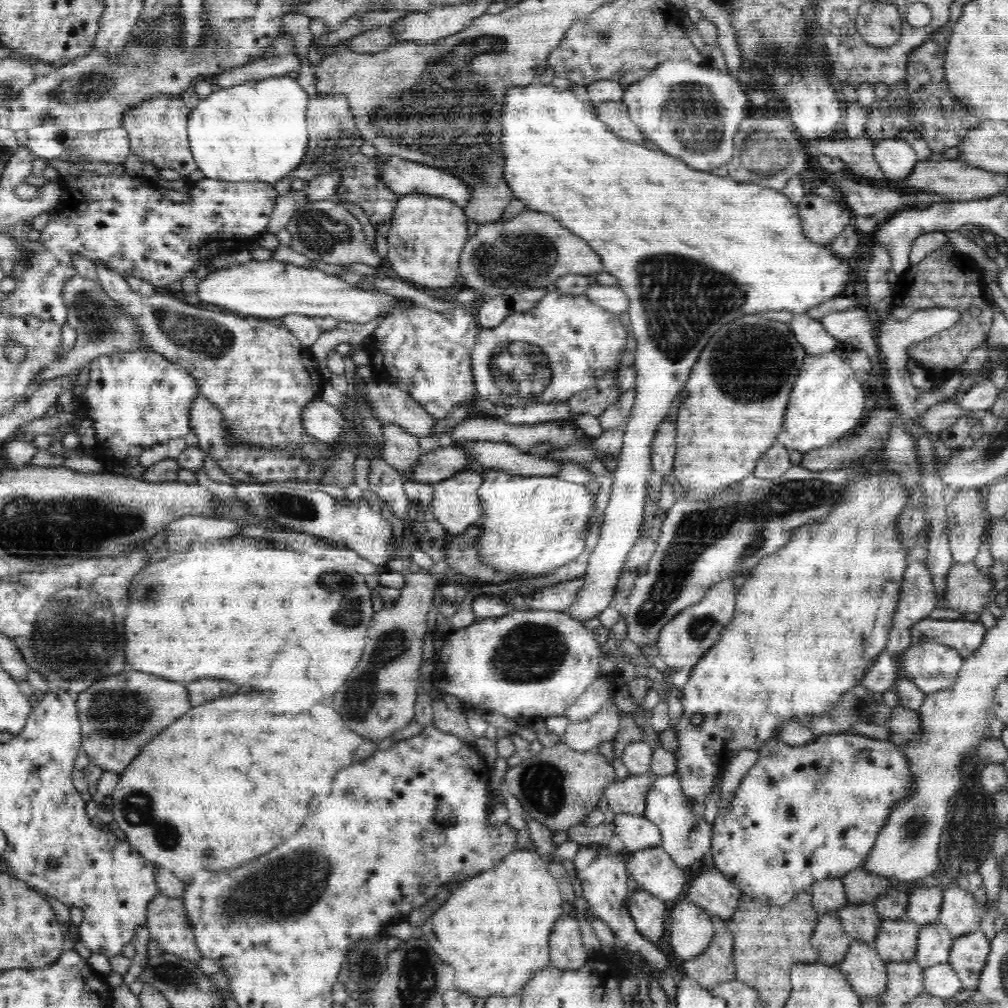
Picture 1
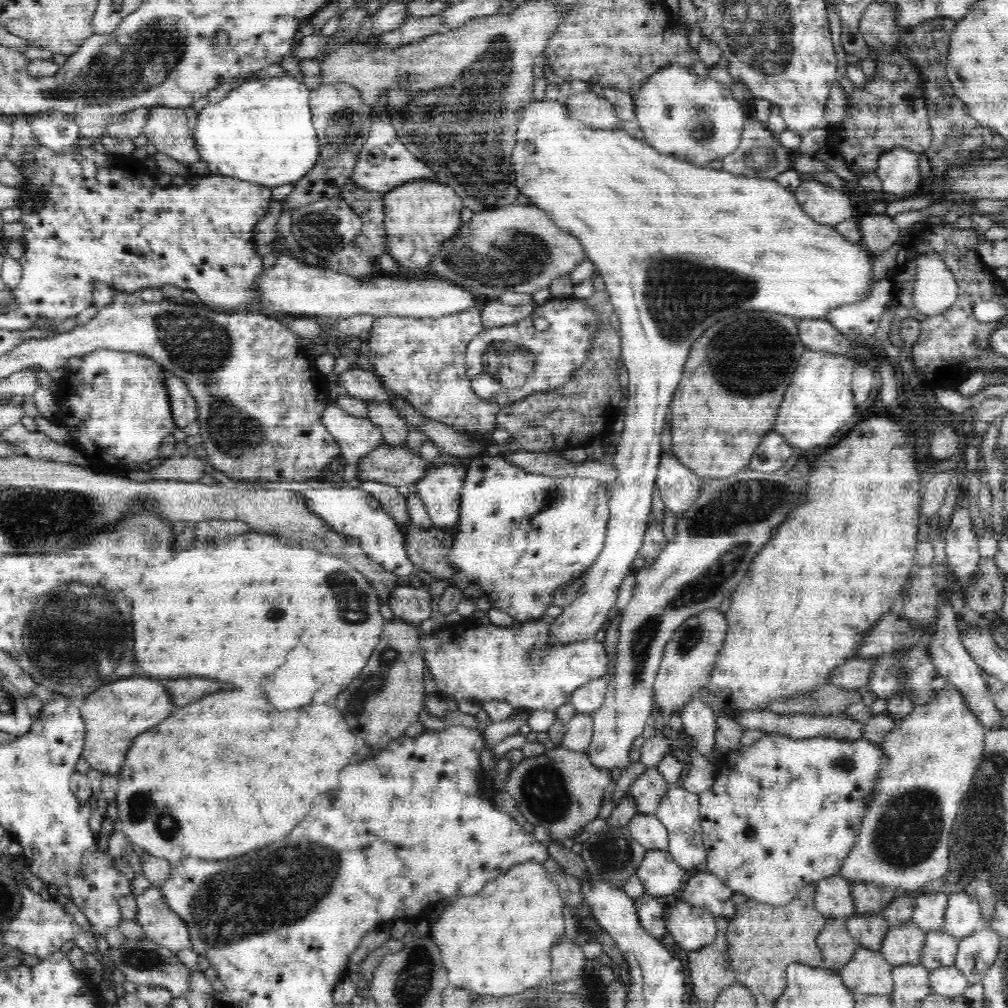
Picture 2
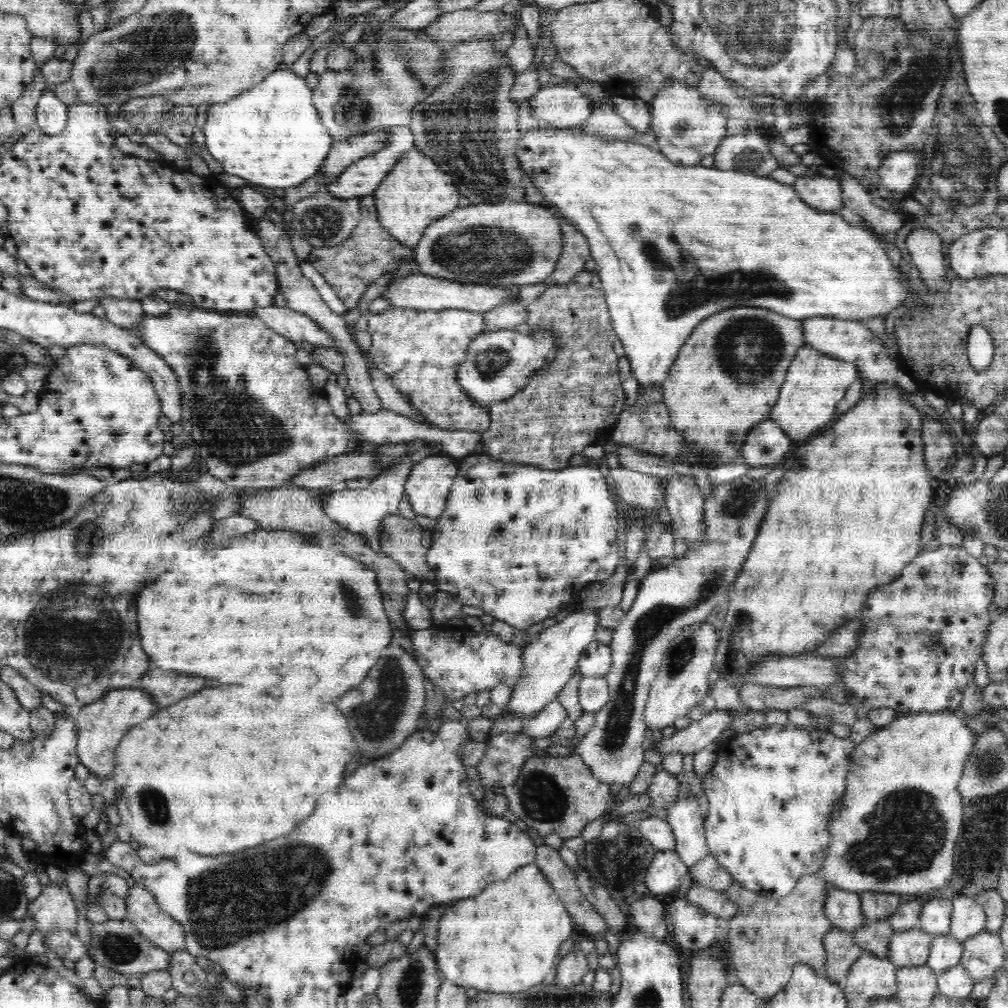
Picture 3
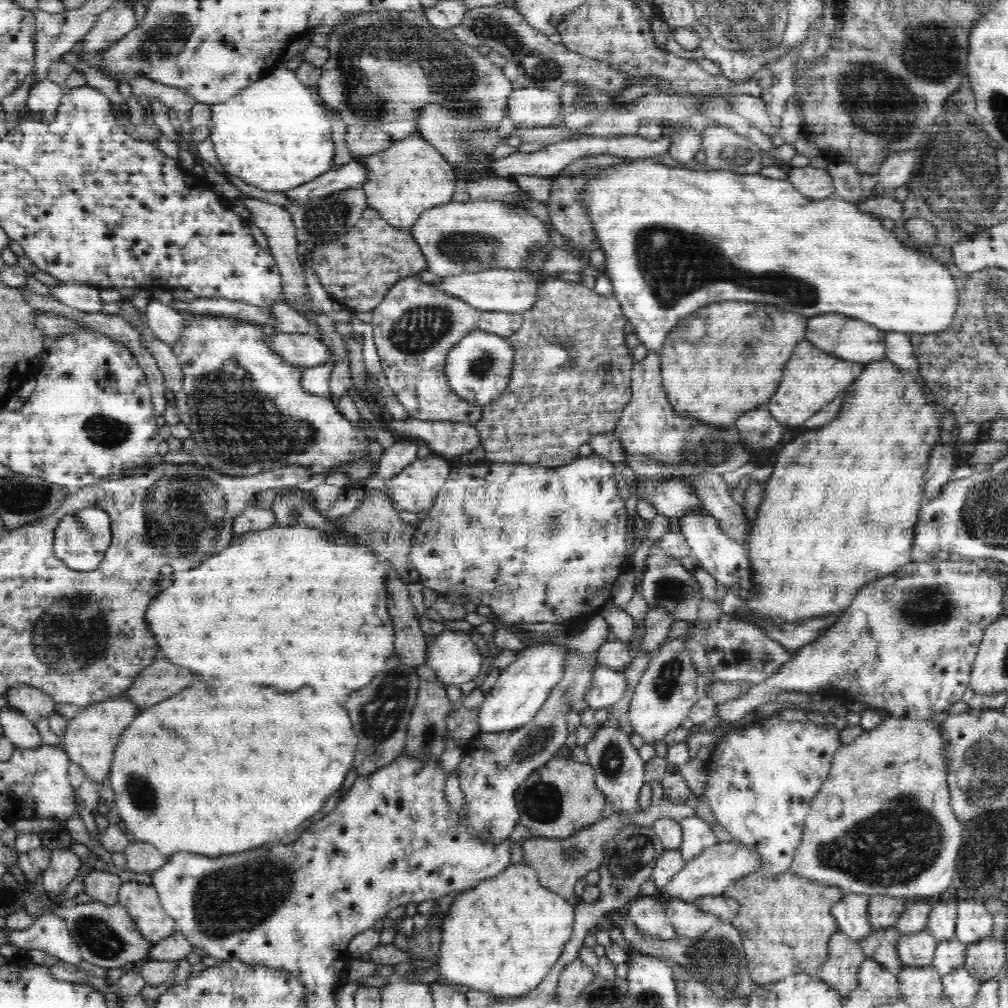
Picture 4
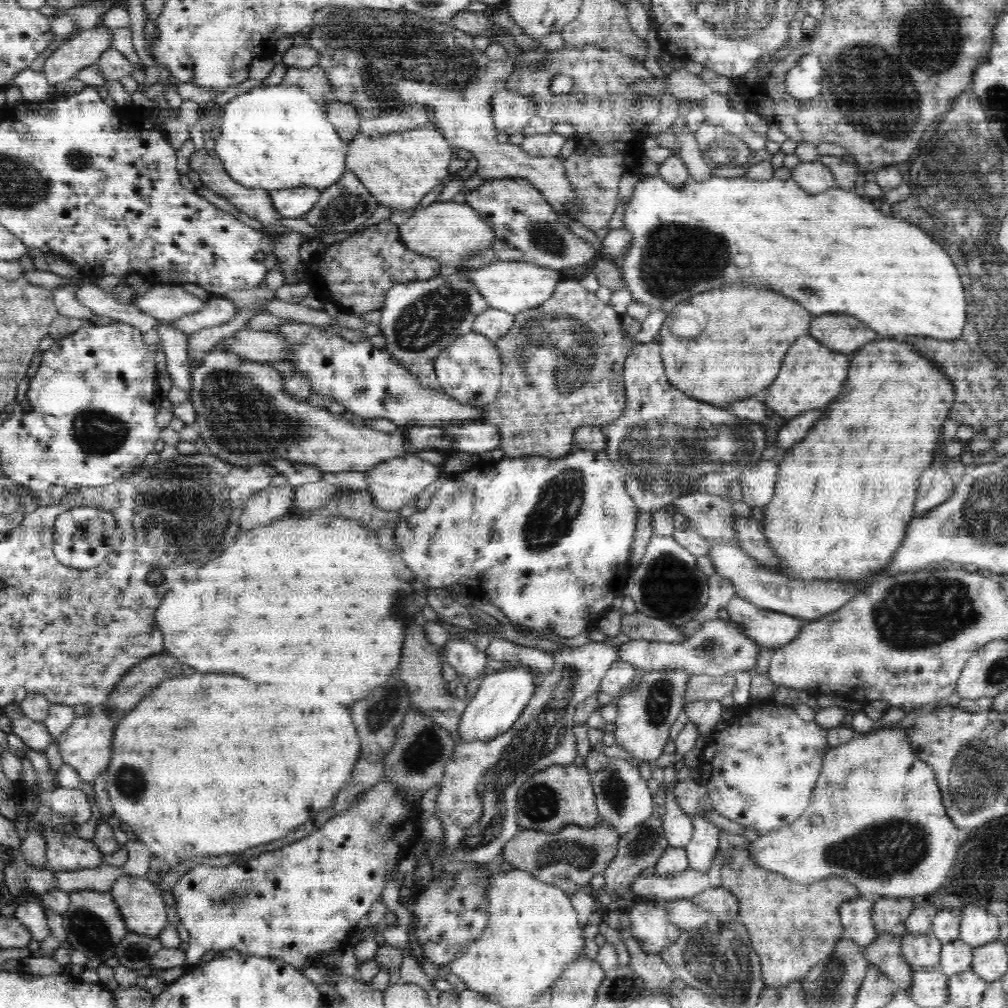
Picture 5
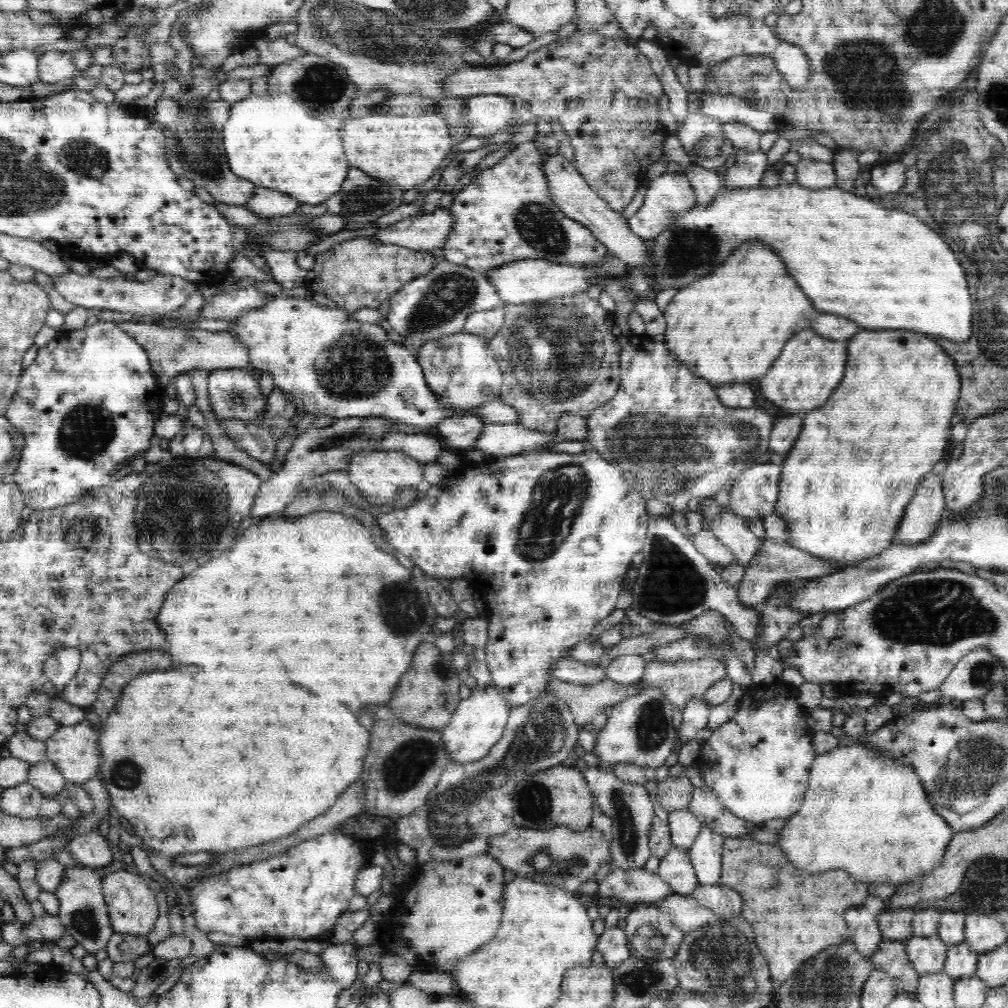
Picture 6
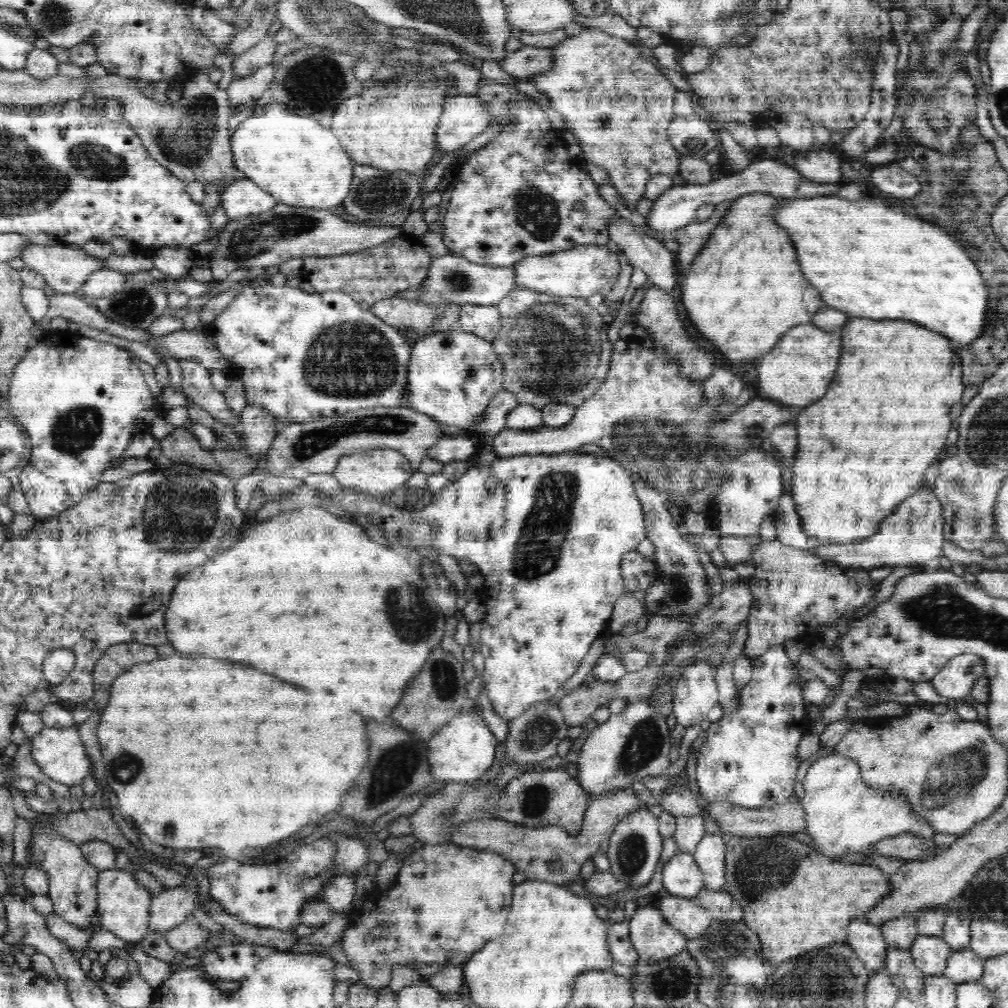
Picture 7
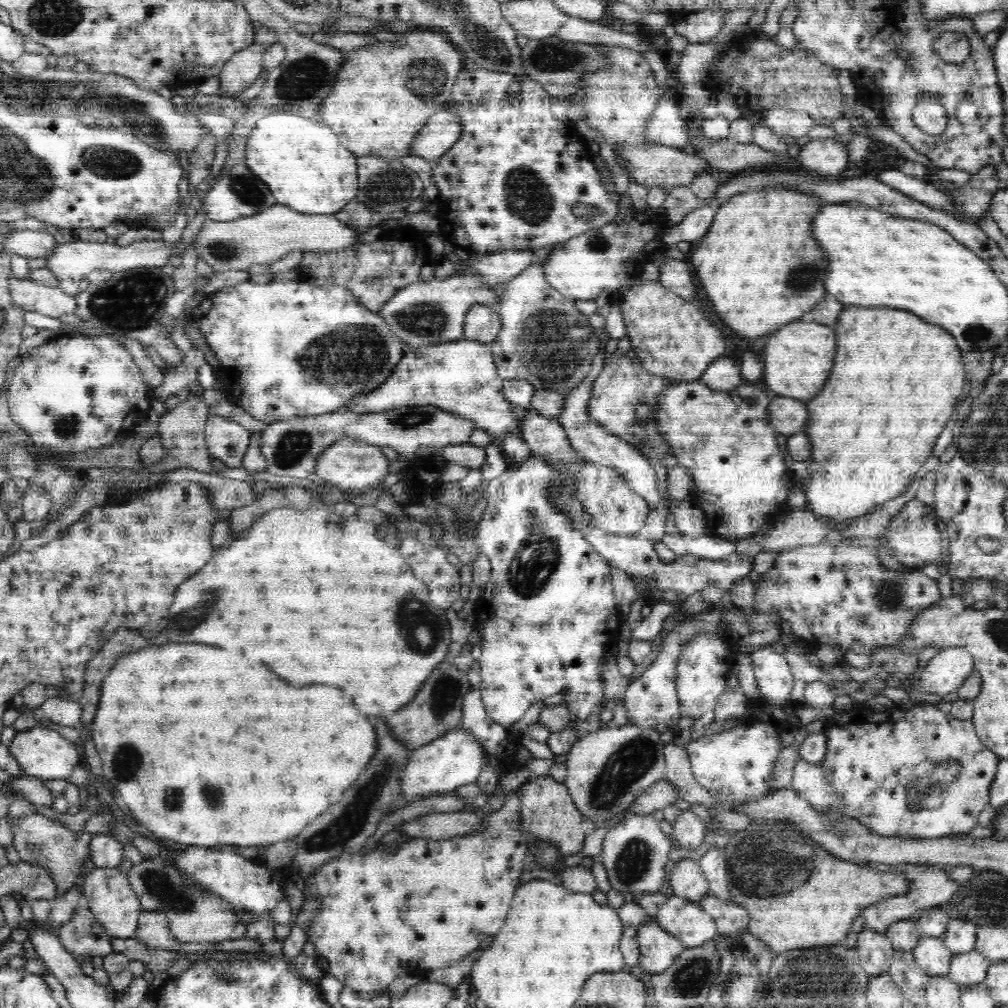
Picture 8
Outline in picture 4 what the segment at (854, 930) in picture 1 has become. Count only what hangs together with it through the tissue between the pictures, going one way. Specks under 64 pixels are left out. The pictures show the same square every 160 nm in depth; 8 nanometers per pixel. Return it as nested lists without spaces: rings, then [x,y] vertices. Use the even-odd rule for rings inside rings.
[[[894,926],[873,930],[870,936],[858,939],[857,942],[866,958],[878,962],[897,976],[904,967],[896,952],[900,936],[900,931]]]

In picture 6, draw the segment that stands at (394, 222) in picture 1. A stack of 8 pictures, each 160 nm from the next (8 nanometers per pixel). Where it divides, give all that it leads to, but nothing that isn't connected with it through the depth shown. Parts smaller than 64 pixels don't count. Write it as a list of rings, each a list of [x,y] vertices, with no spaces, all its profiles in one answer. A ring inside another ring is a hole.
[[[376,105],[372,114],[366,117],[355,120],[346,118],[339,135],[351,167],[404,191],[430,180],[434,172],[445,165],[453,146],[446,119],[435,106],[427,107],[422,115],[396,117],[384,113],[384,109]]]

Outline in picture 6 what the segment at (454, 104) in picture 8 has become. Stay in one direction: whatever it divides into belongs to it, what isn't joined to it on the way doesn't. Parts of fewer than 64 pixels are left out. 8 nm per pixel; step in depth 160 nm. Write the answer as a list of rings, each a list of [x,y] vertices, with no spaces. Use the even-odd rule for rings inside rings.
[[[531,140],[520,143],[499,163],[476,173],[472,183],[457,192],[450,208],[456,218],[456,224],[444,242],[446,261],[486,273],[500,265],[523,261],[526,258],[572,266],[602,260],[607,247],[588,230],[588,227],[566,216],[550,198],[547,178],[541,167],[546,158],[548,156],[541,156]]]

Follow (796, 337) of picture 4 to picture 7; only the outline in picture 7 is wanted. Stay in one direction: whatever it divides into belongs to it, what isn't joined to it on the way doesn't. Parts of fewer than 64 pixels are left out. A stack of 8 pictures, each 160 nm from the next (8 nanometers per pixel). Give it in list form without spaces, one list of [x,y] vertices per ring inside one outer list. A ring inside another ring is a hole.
[[[753,192],[739,196],[712,230],[692,267],[680,280],[680,302],[688,320],[700,336],[706,338],[714,350],[732,364],[746,364],[768,354],[792,326],[810,322],[812,316],[824,306],[818,290],[810,286],[800,272],[790,234],[773,221],[773,212],[779,204],[780,199],[768,193]]]

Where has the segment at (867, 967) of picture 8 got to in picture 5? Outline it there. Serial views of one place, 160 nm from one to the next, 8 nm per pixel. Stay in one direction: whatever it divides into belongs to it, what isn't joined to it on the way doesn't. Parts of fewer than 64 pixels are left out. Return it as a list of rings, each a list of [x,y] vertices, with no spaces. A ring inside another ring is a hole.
[[[858,897],[844,902],[840,906],[840,920],[842,920],[842,939],[848,939],[861,948],[868,947],[878,938],[876,927],[871,919],[874,899],[872,897]]]

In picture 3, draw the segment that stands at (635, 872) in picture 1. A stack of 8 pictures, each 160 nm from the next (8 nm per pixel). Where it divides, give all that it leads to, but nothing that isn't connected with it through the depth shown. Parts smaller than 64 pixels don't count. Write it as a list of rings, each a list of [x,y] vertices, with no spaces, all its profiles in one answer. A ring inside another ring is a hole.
[[[657,851],[651,865],[647,866],[644,881],[649,895],[666,894],[678,886],[678,881],[688,874],[686,866],[676,851]]]

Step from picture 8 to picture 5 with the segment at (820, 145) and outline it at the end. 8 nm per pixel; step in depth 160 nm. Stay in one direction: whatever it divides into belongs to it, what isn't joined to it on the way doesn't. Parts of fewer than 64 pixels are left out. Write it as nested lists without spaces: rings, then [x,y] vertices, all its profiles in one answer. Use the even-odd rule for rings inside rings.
[[[819,160],[800,162],[791,172],[791,178],[810,194],[820,194],[835,186],[834,175]]]

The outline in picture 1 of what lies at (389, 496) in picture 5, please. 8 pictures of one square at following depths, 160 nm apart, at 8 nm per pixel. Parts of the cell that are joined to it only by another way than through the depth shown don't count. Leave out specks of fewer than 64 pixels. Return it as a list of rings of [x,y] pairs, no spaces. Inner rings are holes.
[[[467,470],[434,483],[432,508],[435,520],[450,535],[460,535],[482,520],[479,489],[483,484],[482,474]]]

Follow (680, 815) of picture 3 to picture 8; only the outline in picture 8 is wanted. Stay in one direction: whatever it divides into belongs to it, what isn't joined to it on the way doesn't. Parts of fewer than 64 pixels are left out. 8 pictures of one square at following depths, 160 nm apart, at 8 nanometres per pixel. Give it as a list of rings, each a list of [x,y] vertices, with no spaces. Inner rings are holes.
[[[710,847],[700,860],[697,860],[697,863],[709,882],[708,895],[715,896],[723,901],[729,901],[731,895],[728,888],[730,878],[724,849]]]

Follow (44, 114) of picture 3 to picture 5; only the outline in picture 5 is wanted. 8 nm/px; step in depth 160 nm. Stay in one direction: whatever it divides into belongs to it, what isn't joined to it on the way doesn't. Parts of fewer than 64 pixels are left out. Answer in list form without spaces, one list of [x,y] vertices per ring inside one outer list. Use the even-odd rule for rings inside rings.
[[[24,70],[12,78],[12,83],[22,91],[23,98],[27,102],[48,102],[56,93],[56,87],[52,86],[45,77],[43,71]]]

